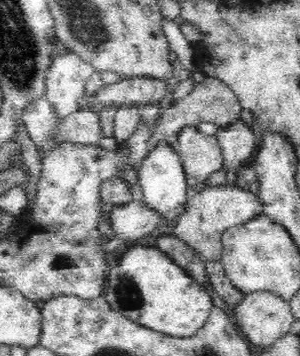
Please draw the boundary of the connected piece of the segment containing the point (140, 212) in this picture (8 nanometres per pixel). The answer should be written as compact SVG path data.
M144 200L114 206L106 215L105 225L111 230L111 238L119 237L122 243L137 241L147 237L163 221L163 216L155 208L149 207Z

